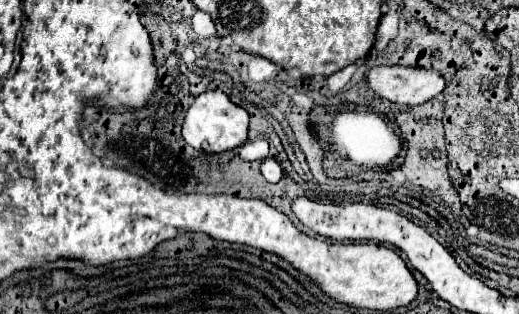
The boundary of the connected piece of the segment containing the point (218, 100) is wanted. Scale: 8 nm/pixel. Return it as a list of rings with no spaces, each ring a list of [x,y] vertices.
[[[208,90],[196,96],[182,124],[182,138],[186,140],[186,144],[200,152],[232,150],[246,142],[246,134],[248,134],[248,112],[236,106],[222,90]]]

